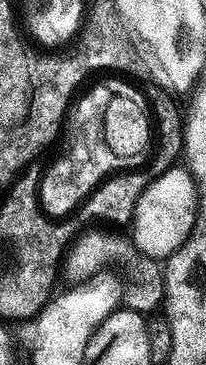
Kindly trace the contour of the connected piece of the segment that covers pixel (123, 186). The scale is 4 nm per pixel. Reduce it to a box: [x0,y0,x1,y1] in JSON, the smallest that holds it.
[77,85,185,227]

